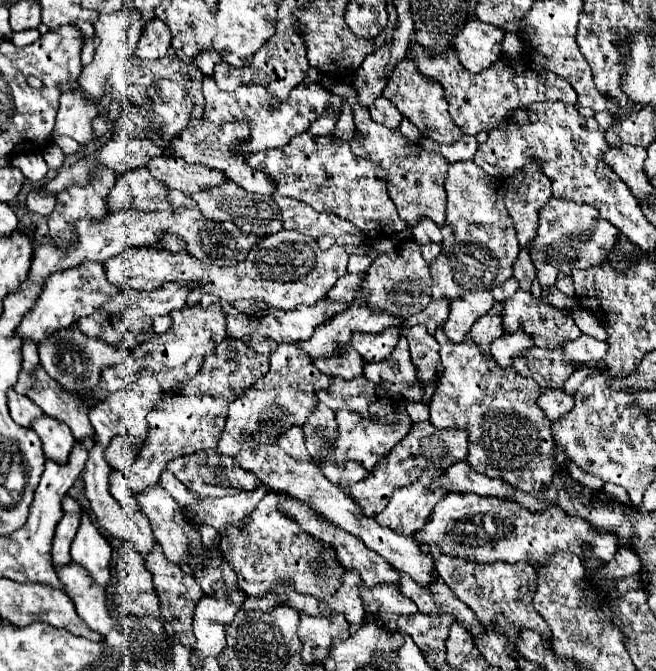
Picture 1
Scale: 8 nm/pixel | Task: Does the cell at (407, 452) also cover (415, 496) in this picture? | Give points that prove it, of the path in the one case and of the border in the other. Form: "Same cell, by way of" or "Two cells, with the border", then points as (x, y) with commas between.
Two cells, with the border (375, 517), (387, 507), (395, 490), (416, 482), (425, 470), (431, 468), (446, 469)

